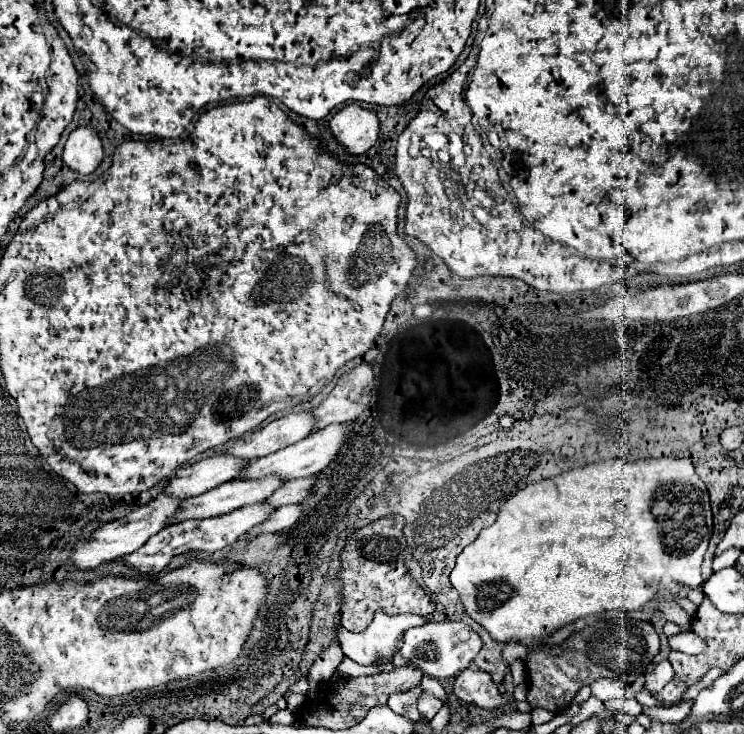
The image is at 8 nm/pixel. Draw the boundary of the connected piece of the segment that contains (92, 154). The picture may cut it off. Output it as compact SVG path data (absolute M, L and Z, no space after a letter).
M79 126L75 128L63 150L63 162L81 174L91 174L103 160L103 144L99 132L93 126Z

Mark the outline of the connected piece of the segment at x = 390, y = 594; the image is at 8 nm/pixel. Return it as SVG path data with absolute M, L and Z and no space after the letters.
M389 516L381 518L361 530L357 530L351 540L345 544L345 550L341 554L343 570L339 574L343 592L345 592L345 606L341 614L343 628L351 632L363 632L371 620L375 610L383 608L389 616L395 614L419 614L427 616L435 610L433 598L415 582L409 578L403 562L403 528L405 520L401 516Z

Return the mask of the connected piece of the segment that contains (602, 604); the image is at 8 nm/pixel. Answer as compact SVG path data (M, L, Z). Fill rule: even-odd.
M615 458L615 460L585 464L585 466L567 470L555 478L529 484L525 490L519 490L513 498L509 498L501 506L495 524L481 530L477 540L471 542L457 556L457 564L451 570L451 584L459 592L465 612L477 624L481 624L495 642L503 642L503 644L517 642L527 648L535 648L549 634L557 632L563 626L573 624L575 620L587 618L591 614L599 614L605 610L641 610L661 592L661 588L663 588L661 580L665 576L669 576L675 584L685 586L689 590L699 588L701 586L701 562L707 552L711 530L713 530L713 516L711 516L711 506L709 506L709 492L707 492L705 484L699 480L699 476L695 474L691 460L687 460L687 458L641 458L641 460L629 462L623 458Z

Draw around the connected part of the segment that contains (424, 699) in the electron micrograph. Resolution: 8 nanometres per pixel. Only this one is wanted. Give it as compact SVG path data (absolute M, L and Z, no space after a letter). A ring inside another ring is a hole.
M427 694L419 696L419 712L423 716L435 716L441 706L443 706L443 702L437 700L437 698L433 698L433 696L427 696Z

